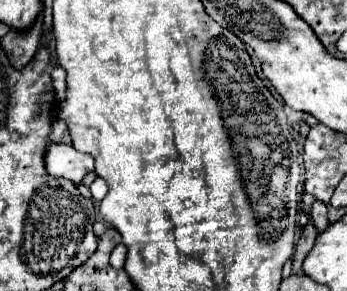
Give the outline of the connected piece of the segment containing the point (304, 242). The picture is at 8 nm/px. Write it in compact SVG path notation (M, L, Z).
M305 208L303 210L308 217L308 223L306 223L306 227L304 227L304 231L302 231L302 237L300 237L298 245L296 245L296 253L294 253L294 257L292 257L292 259L294 259L292 271L294 271L294 273L298 273L298 275L302 273L302 261L304 261L304 257L308 255L308 251L312 249L312 245L314 245L314 239L316 239L316 235L318 235L316 227L312 225L310 210Z

